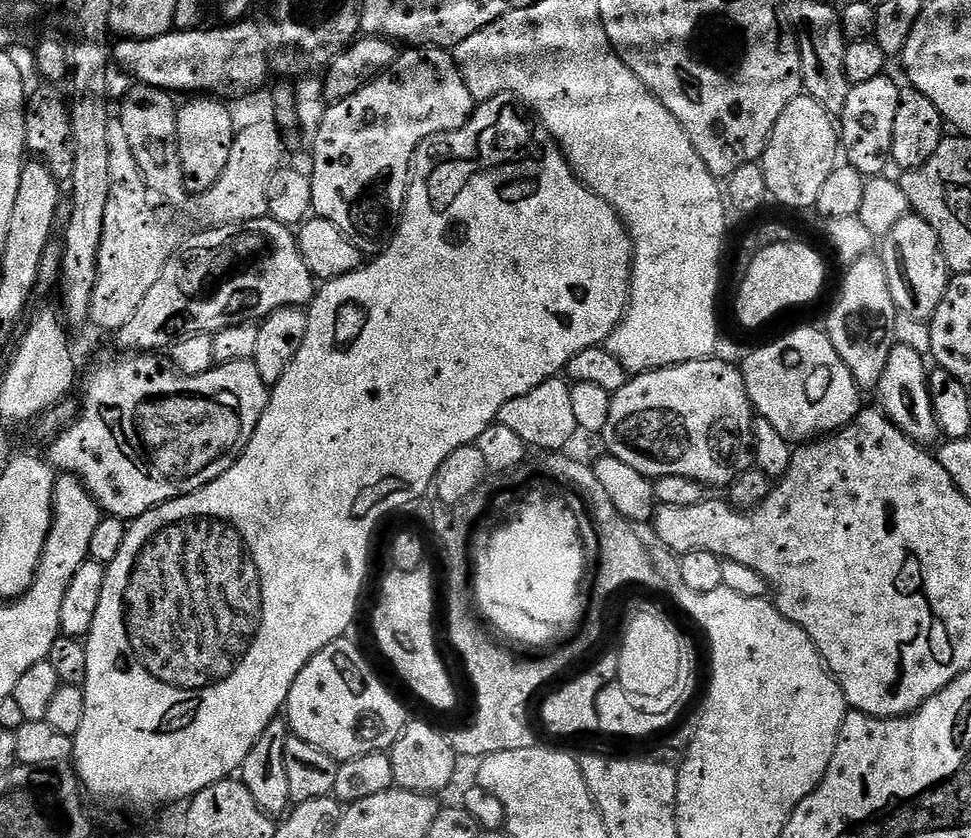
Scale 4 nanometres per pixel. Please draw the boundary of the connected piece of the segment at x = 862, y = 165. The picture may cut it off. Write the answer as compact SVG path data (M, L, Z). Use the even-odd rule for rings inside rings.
M885 74L878 78L870 78L870 82L853 84L850 94L846 94L846 106L842 106L838 117L838 140L842 145L843 159L854 170L858 170L866 178L883 176L892 164L892 147L894 146L894 117L898 114L901 85L895 84Z

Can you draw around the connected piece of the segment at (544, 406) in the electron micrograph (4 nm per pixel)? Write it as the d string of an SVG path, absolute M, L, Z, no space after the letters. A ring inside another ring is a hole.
M553 378L542 382L542 386L534 386L530 394L521 394L519 398L510 398L506 406L502 406L498 422L514 430L518 438L529 449L540 452L559 452L567 449L568 443L578 436L578 429L574 422L574 409L570 399L572 384L564 378Z

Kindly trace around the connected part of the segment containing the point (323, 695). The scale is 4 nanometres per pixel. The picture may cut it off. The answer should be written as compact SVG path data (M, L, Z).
M348 639L330 642L330 646L318 650L318 654L314 654L314 658L310 658L306 666L302 666L302 674L298 674L298 678L294 678L294 686L290 686L286 705L286 719L291 735L302 738L302 742L310 742L310 746L330 754L330 758L338 762L362 758L362 754L388 752L394 742L398 742L406 723L399 698L376 677L375 670L360 653L359 646Z

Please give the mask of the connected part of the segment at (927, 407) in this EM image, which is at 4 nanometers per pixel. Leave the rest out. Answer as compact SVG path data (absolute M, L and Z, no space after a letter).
M895 343L890 350L890 358L886 358L886 371L882 373L882 382L878 389L880 401L879 407L885 416L890 418L890 422L894 422L894 426L898 426L898 430L902 430L911 440L916 441L921 446L931 445L932 439L940 436L940 427L934 418L934 406L930 402L930 390L928 389L929 365L924 365L925 357L919 352L912 350L909 346L902 343Z

